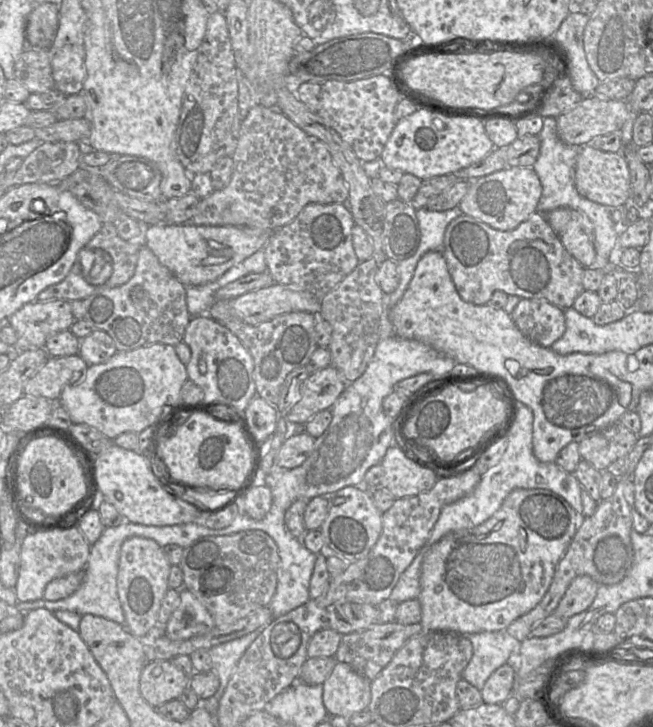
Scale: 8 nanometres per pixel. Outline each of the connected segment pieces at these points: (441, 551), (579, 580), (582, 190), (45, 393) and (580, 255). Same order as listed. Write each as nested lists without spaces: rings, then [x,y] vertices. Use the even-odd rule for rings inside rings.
[[[516,488],[482,524],[445,534],[428,549],[422,561],[421,592],[417,599],[421,605],[420,623],[424,630],[461,635],[505,630],[542,600],[579,522],[580,515],[558,494],[547,489]]]
[[[577,576],[568,586],[554,614],[569,619],[585,611],[595,599],[598,585],[590,576]]]
[[[583,146],[576,160],[575,185],[579,195],[592,202],[613,208],[624,205],[630,198],[630,171],[625,156]]]
[[[79,354],[50,357],[25,384],[24,394],[58,401],[65,386],[80,385],[89,365]]]
[[[557,208],[548,212],[545,218],[565,249],[582,266],[589,268],[595,264],[593,224],[584,212],[570,208]]]

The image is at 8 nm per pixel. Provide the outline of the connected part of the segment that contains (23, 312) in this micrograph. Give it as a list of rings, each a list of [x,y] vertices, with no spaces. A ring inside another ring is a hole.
[[[71,301],[27,303],[9,317],[18,335],[14,347],[18,351],[44,348],[49,336],[70,329],[74,321]]]

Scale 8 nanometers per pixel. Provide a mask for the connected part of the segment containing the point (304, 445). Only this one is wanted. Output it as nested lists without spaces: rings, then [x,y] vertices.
[[[305,431],[287,438],[275,457],[275,466],[292,469],[303,464],[314,449],[315,439]]]

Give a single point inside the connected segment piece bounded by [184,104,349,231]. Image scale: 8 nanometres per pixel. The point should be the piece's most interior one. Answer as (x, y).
(278, 169)

